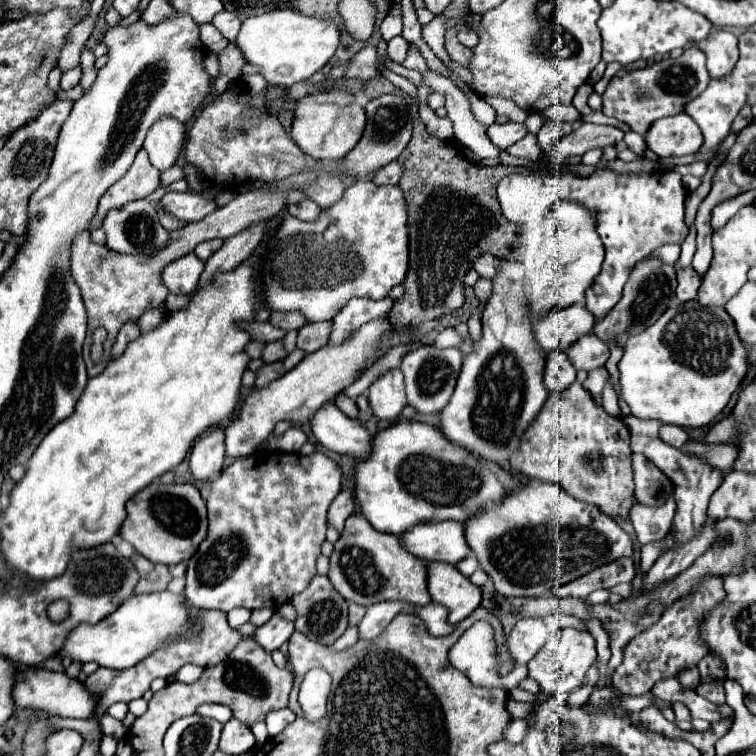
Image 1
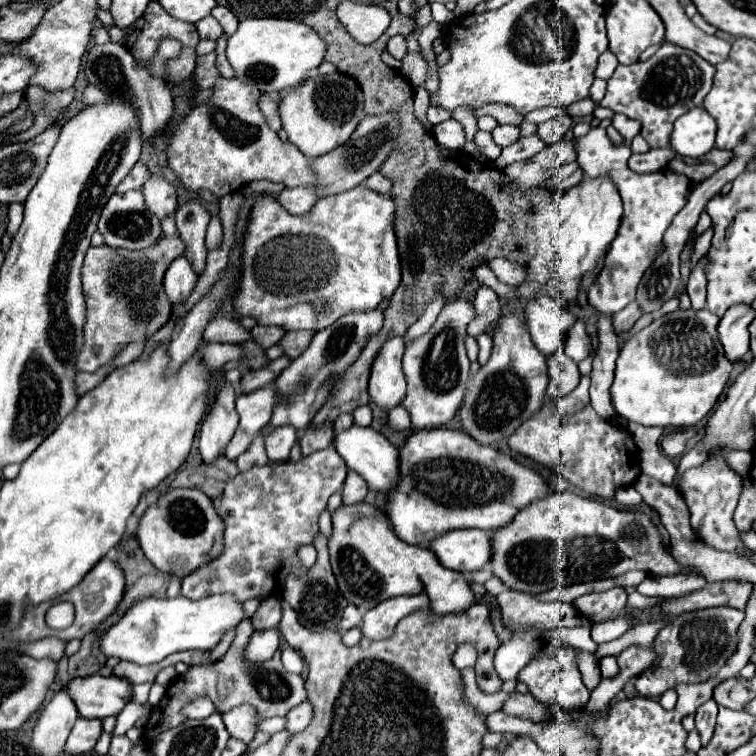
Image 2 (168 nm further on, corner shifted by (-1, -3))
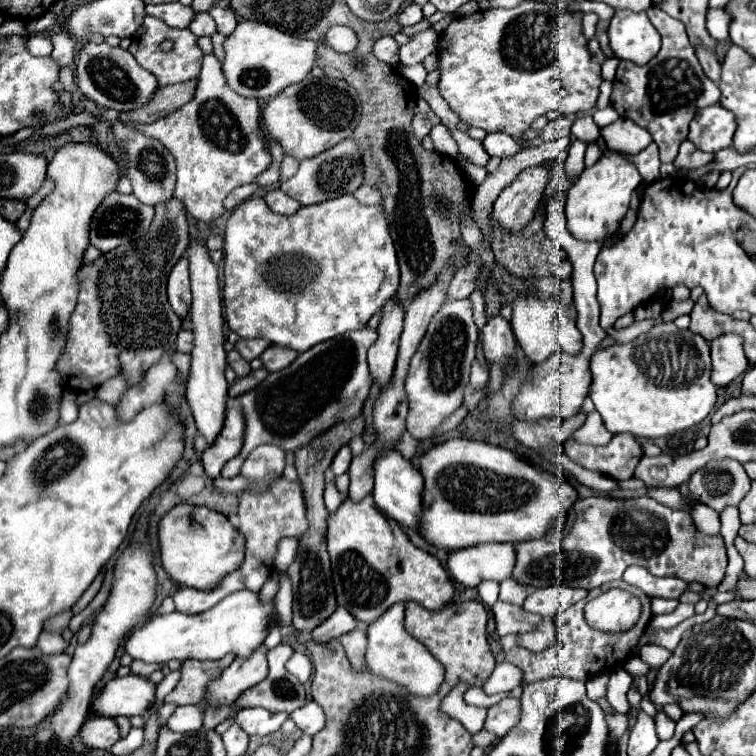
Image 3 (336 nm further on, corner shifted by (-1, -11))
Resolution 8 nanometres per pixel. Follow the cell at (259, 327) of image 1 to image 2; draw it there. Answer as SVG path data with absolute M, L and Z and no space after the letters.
M213 318L203 332L203 342L241 344L243 340L251 340L251 334L245 328L241 328L237 320L229 318Z

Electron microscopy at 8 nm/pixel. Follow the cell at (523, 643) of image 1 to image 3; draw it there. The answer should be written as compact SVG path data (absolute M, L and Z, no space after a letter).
M501 662L495 666L489 682L485 682L483 690L487 694L497 694L497 692L511 692L513 688L523 684L523 672L515 668L511 662Z

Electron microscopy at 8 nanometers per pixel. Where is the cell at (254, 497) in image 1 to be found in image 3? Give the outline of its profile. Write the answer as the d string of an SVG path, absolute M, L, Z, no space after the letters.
M285 476L273 480L273 484L263 490L263 492L241 492L239 494L239 508L237 508L237 518L239 518L239 534L245 538L245 560L243 564L229 572L215 588L211 590L197 590L197 588L179 588L173 594L175 608L179 612L189 612L197 614L203 610L209 610L215 606L219 600L225 596L237 592L237 590L251 590L259 592L265 580L275 572L273 568L273 558L277 552L277 544L283 538L301 538L309 530L309 520L307 520L307 506L305 506L305 496L303 496L303 486L299 480L291 482Z

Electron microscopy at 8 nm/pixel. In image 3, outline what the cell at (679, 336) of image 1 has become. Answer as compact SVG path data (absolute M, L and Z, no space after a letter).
M659 322L649 332L637 336L627 344L609 346L605 350L597 350L591 356L591 400L597 412L603 418L607 430L619 434L629 432L633 436L641 436L647 440L669 438L699 426L713 410L717 402L717 386L711 382L711 346L709 342L699 336L691 334L689 330L677 328L673 322L665 324Z

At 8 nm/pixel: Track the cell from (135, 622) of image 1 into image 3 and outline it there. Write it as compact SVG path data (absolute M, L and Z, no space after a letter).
M249 590L225 596L213 608L199 614L185 614L173 610L169 614L153 614L139 624L125 640L125 654L143 662L169 662L169 660L219 660L233 652L247 658L253 648L263 644L273 626L273 602L261 604L259 594Z

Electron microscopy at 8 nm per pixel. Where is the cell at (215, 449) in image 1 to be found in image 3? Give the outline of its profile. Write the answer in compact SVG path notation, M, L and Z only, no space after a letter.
M191 242L187 248L189 272L191 272L191 292L193 292L193 352L191 352L191 376L187 380L187 402L191 404L195 424L199 434L211 446L215 438L223 430L225 412L227 412L227 390L229 384L225 380L225 350L223 350L223 312L221 312L221 292L217 280L217 266L209 258L209 250L203 242Z

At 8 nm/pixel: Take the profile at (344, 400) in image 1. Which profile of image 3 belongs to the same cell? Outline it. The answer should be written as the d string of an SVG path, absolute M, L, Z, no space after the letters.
M345 444L345 446L341 446L341 448L339 448L339 452L335 454L333 462L331 462L331 470L333 470L333 474L335 474L335 476L345 474L345 472L347 472L347 468L349 468L349 464L351 464L351 458L353 458L351 448L349 448L347 444Z

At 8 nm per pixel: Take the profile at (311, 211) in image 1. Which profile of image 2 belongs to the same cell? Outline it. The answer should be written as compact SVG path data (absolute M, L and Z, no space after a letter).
M285 188L277 200L291 214L307 214L317 202L317 194L313 188Z

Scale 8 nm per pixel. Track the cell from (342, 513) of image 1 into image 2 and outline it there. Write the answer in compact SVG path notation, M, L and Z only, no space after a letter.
M349 470L345 484L343 484L343 504L357 504L365 498L367 494L367 484L361 476L357 476L357 472Z

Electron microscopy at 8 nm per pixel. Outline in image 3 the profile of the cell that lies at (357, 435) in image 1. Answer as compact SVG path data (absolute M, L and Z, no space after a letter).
M387 450L373 460L371 476L375 480L373 500L377 508L383 510L383 514L387 514L389 518L409 526L411 530L417 530L421 516L421 490L423 490L423 476L419 474L419 470L397 450Z

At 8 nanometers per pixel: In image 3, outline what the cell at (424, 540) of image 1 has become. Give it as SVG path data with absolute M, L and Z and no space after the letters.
M477 544L453 550L447 558L447 570L463 586L479 586L483 580L501 582L511 576L515 564L513 544Z

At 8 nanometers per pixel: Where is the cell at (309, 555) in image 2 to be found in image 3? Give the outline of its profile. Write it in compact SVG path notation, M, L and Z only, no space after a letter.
M293 538L281 540L281 544L277 546L277 556L275 556L275 568L279 572L285 572L295 562L297 546L299 546L299 540L293 540Z

